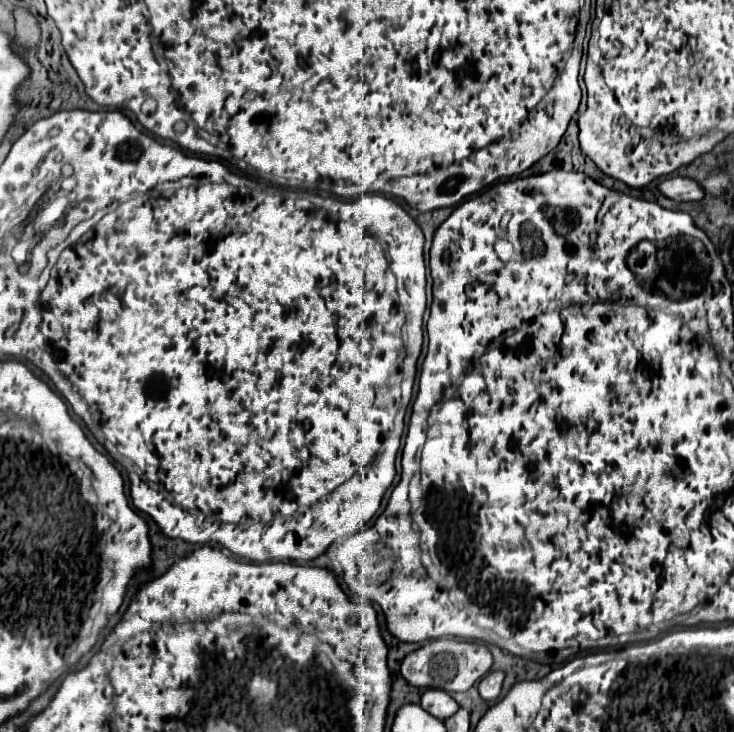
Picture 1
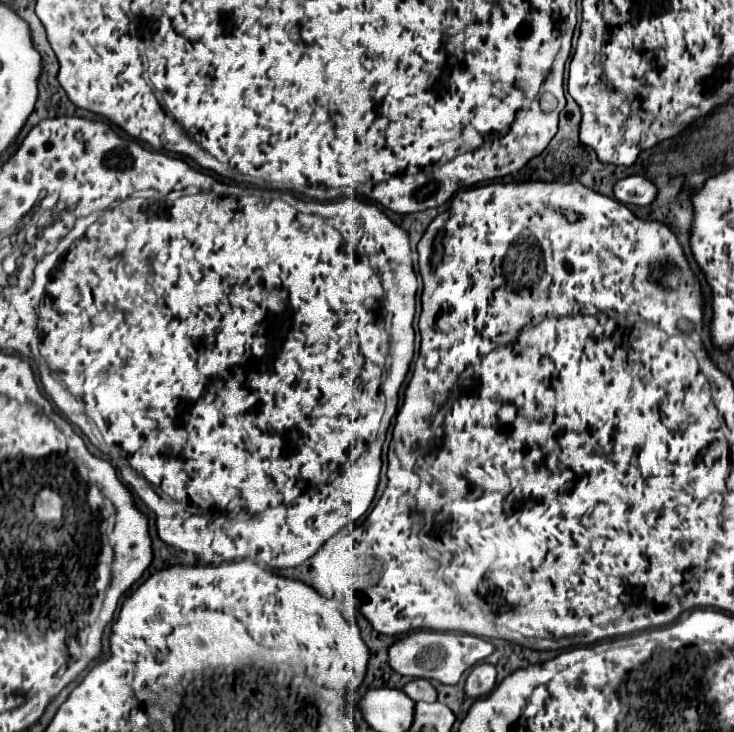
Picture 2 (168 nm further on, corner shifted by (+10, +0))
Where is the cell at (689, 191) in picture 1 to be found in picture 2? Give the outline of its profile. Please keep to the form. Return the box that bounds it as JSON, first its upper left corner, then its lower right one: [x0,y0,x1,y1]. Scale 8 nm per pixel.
[614,176,656,206]

